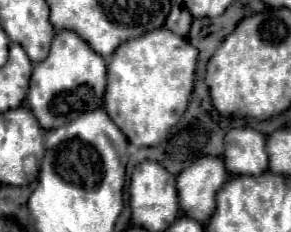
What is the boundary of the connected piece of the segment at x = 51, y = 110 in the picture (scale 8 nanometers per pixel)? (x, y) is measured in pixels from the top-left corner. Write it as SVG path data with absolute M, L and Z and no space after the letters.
M74 31L56 33L50 53L42 63L34 65L30 77L30 89L26 103L36 115L42 129L56 129L70 123L78 115L102 107L102 95L106 89L106 63L104 59L90 49L90 45L74 35Z

